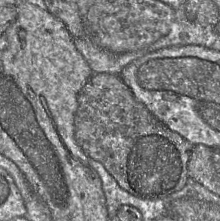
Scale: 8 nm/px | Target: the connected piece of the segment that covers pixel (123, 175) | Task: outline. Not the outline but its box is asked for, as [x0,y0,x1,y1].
[75,73,193,199]

